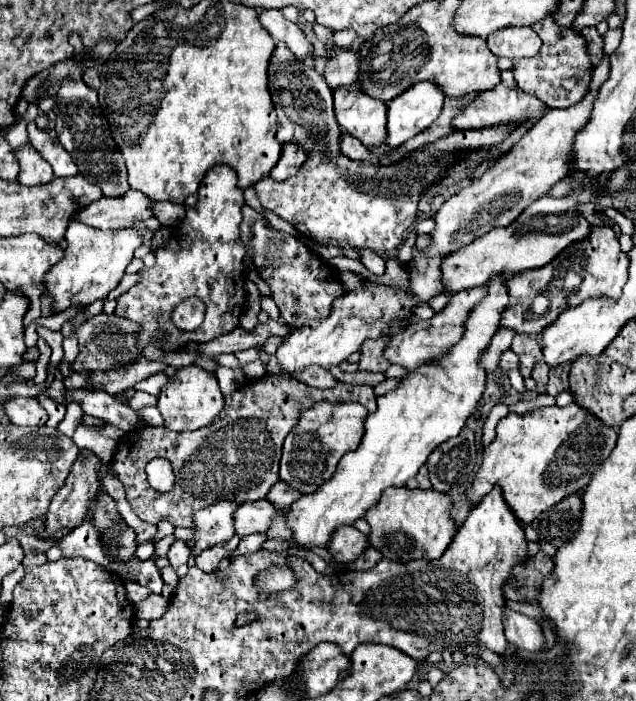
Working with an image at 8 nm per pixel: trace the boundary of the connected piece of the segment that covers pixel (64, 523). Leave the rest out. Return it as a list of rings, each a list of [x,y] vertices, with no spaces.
[[[90,455],[86,463],[76,461],[70,471],[66,485],[54,495],[48,511],[46,525],[50,531],[58,531],[58,527],[78,527],[84,519],[90,497],[96,497],[98,481],[96,481],[98,457]]]

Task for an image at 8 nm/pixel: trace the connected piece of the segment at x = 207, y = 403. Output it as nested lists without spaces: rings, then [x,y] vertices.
[[[190,365],[190,367],[178,369],[174,377],[162,387],[156,407],[164,417],[165,427],[170,431],[194,431],[210,425],[218,417],[218,413],[224,407],[224,395],[218,389],[218,381],[214,373],[204,371],[198,365]]]

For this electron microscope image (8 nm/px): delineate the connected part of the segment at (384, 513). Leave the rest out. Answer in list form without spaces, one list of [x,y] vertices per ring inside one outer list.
[[[390,487],[390,491],[382,493],[382,499],[366,511],[364,519],[370,525],[368,543],[378,549],[386,559],[392,561],[408,561],[408,559],[438,559],[452,537],[456,535],[456,527],[448,515],[450,495],[434,491],[434,489],[408,489],[408,487]]]

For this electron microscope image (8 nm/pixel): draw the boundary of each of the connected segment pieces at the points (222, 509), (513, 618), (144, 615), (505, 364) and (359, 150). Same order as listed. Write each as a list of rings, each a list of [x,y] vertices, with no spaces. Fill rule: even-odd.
[[[220,501],[214,503],[206,509],[196,511],[194,517],[194,537],[188,543],[188,547],[192,549],[192,557],[198,557],[202,551],[214,547],[216,543],[222,541],[230,541],[234,537],[234,509],[238,505],[230,503],[230,501]]]
[[[504,609],[504,635],[508,643],[518,649],[540,651],[544,647],[540,623],[512,609]]]
[[[152,593],[150,597],[146,597],[144,601],[140,601],[136,605],[136,617],[152,621],[152,619],[162,617],[162,613],[166,611],[166,607],[168,607],[168,599],[164,595],[154,595]]]
[[[512,347],[507,349],[500,357],[500,365],[504,371],[509,371],[519,367],[519,357],[516,351],[512,351]]]
[[[340,131],[340,149],[344,155],[348,155],[350,159],[372,159],[372,163],[380,163],[378,157],[374,153],[370,153],[366,147],[360,145],[358,139],[354,139],[350,133]]]

